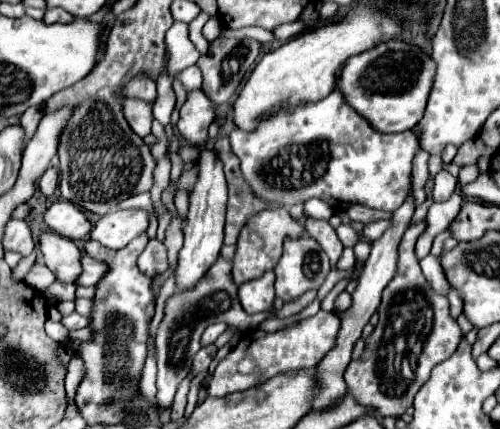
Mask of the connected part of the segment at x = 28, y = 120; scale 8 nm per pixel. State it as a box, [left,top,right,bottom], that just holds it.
[21,105,45,147]

